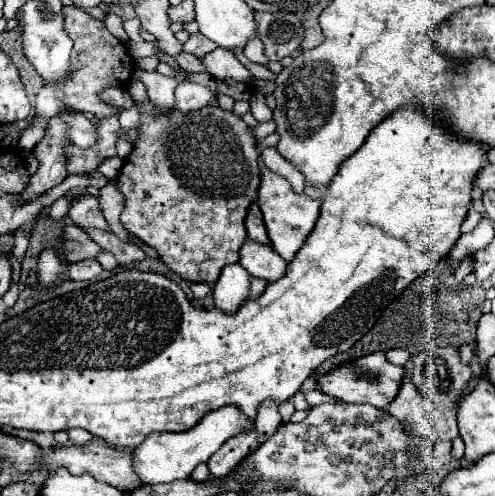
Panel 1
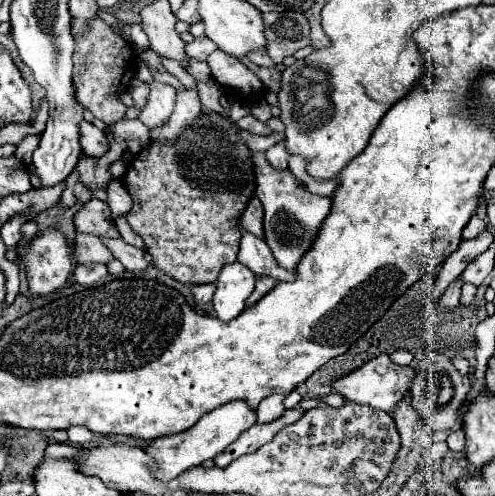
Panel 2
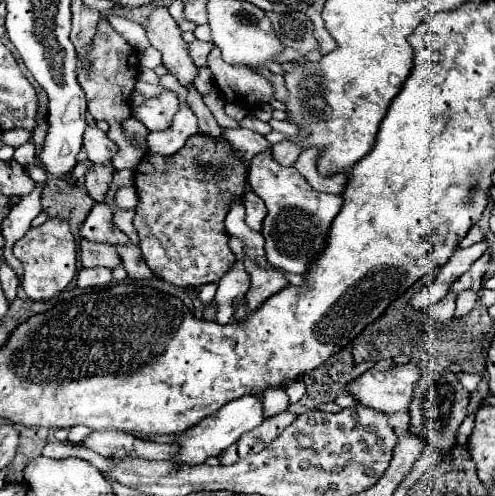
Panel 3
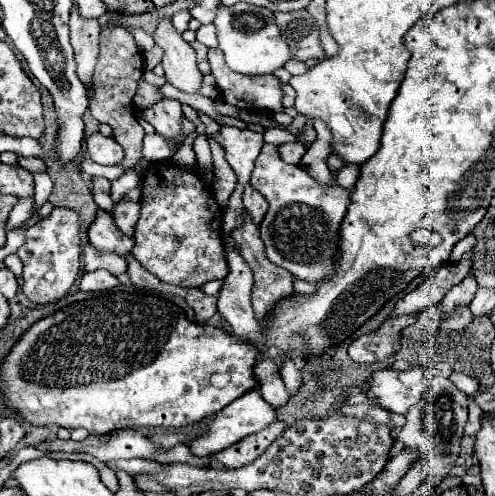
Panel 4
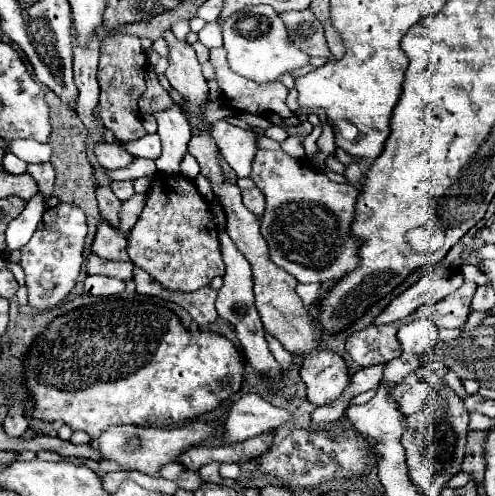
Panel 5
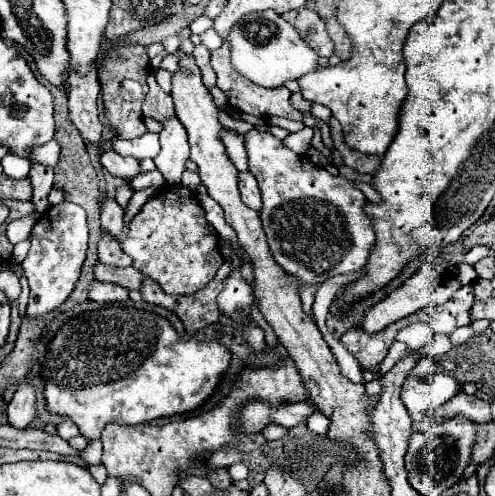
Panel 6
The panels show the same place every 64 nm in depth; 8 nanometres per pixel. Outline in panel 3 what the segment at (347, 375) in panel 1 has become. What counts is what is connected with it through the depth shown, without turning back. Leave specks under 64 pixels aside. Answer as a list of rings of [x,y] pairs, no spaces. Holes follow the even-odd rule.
[[[382,360],[376,362],[370,370],[366,370],[362,376],[358,376],[356,380],[352,380],[346,386],[346,392],[350,392],[360,404],[374,408],[378,412],[384,414],[392,414],[392,412],[402,412],[408,410],[410,402],[412,402],[412,390],[416,386],[416,380],[420,380],[420,370],[414,364],[390,364],[388,368],[382,366]]]

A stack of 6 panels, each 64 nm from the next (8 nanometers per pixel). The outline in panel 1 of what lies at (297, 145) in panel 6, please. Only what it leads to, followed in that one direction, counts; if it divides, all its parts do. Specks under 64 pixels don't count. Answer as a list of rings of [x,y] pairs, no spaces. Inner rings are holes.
[[[264,148],[262,150],[262,162],[270,172],[284,176],[290,182],[292,190],[296,190],[296,194],[300,194],[304,190],[304,184],[302,184],[304,178],[300,178],[300,174],[292,168],[292,164],[288,164],[280,154],[276,154],[274,148]]]

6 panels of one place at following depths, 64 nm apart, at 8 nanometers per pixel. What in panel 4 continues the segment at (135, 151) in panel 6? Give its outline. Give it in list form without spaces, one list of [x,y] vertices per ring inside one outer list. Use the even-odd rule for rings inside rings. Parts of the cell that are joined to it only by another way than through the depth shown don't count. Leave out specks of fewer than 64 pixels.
[[[156,132],[146,134],[144,136],[144,158],[150,162],[158,162],[158,160],[166,160],[172,158],[172,154],[178,150],[176,142],[160,136]]]

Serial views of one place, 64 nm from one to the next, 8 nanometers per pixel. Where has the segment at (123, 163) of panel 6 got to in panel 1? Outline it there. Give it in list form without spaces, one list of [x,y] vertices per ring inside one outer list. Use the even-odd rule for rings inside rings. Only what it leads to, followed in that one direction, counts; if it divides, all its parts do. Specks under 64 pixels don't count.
[[[66,112],[60,118],[68,124],[68,138],[70,138],[72,144],[76,144],[80,148],[86,148],[86,146],[92,146],[96,142],[94,122],[88,120],[84,114],[80,114],[80,112]]]

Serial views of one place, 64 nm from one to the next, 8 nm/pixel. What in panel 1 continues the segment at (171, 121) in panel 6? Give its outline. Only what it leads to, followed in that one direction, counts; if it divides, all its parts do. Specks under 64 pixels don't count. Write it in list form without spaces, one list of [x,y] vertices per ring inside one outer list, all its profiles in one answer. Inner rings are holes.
[[[134,70],[134,80],[140,80],[146,86],[146,92],[150,96],[150,100],[162,108],[168,110],[174,106],[174,90],[178,86],[178,78],[166,78],[162,74],[148,72],[148,70]]]

